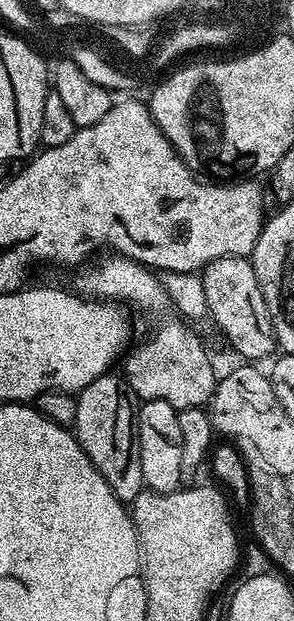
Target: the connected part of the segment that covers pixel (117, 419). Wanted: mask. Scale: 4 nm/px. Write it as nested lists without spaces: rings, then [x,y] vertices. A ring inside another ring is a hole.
[[[106,375],[87,383],[76,394],[77,410],[72,428],[77,442],[91,459],[91,463],[107,479],[111,491],[122,503],[131,503],[145,489],[143,467],[139,467],[137,442],[138,398],[120,376]]]

